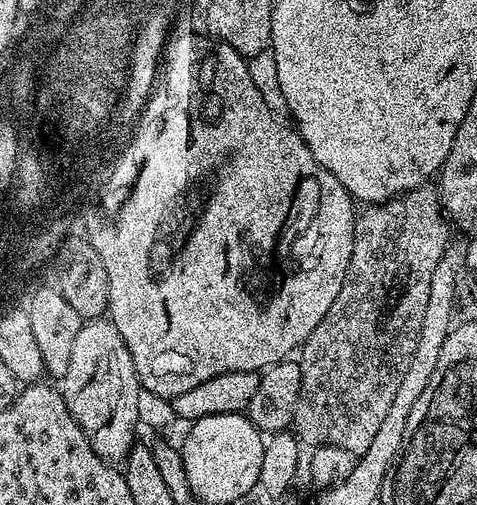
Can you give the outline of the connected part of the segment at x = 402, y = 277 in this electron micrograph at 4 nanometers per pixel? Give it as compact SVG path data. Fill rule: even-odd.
M425 184L406 190L389 202L368 204L363 209L356 215L354 252L350 256L342 292L338 292L338 300L330 304L330 312L322 316L318 328L310 332L298 351L302 388L292 421L294 434L305 447L337 446L355 456L370 448L378 428L382 428L382 420L386 420L386 412L390 412L390 404L394 404L402 376L406 376L406 368L410 368L410 360L414 360L422 319L426 317L426 300L430 300L430 279L434 277L434 267L438 260L442 260L442 252L450 241L450 222L435 185ZM382 372L384 382L374 380L380 378Z

